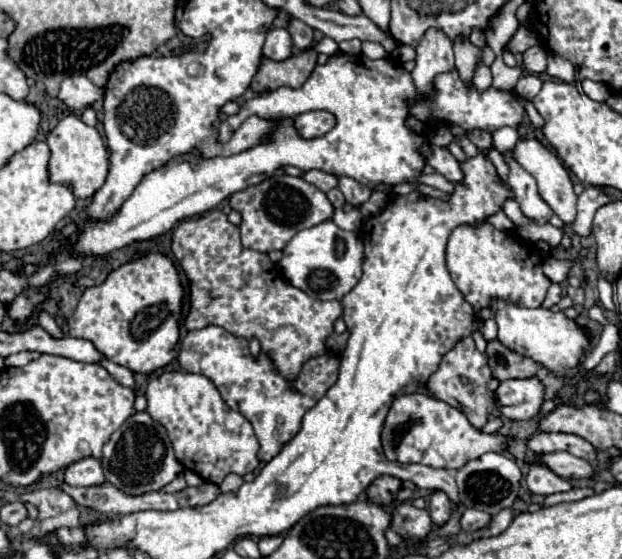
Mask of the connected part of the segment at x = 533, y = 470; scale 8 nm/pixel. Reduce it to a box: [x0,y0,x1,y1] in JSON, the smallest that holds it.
[526,464,574,496]

